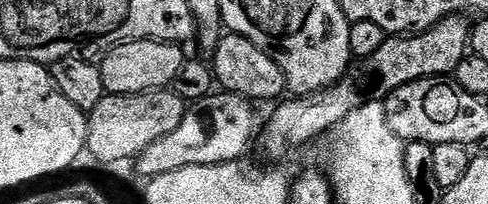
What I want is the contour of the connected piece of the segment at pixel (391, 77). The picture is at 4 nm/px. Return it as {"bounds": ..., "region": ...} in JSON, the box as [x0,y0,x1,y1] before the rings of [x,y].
{"bounds":[260,16,472,154],"region":[[[455,16],[444,19],[440,24],[436,24],[431,30],[426,30],[423,34],[387,37],[386,42],[380,44],[379,50],[372,52],[370,58],[363,58],[357,64],[351,65],[349,71],[343,74],[339,82],[333,82],[328,88],[317,90],[314,94],[290,96],[279,101],[273,107],[273,109],[275,108],[274,115],[266,122],[266,131],[263,134],[261,131],[260,142],[262,138],[263,148],[270,154],[286,154],[293,146],[306,146],[313,138],[318,138],[321,134],[329,135],[335,126],[340,125],[352,112],[356,112],[356,108],[360,108],[369,102],[385,103],[390,94],[404,88],[404,84],[425,78],[453,75],[454,69],[460,64],[460,60],[465,58],[471,49],[472,26],[466,21],[465,17]]]}

